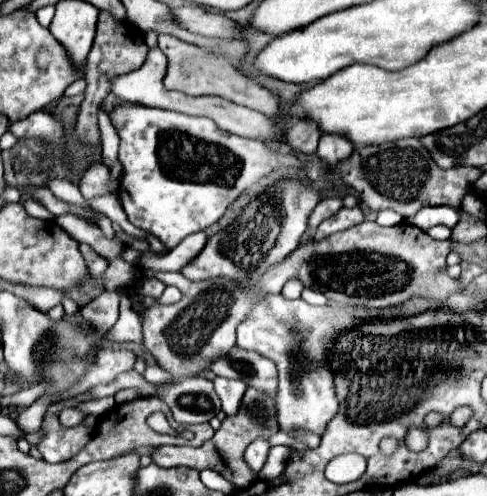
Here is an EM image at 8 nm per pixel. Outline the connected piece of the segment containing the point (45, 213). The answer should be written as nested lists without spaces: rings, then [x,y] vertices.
[[[25,200],[25,202],[23,202],[23,208],[25,208],[25,212],[27,212],[29,216],[33,216],[33,218],[53,220],[51,212],[49,212],[49,210],[45,210],[45,208],[43,208],[39,202],[35,202],[35,200]]]

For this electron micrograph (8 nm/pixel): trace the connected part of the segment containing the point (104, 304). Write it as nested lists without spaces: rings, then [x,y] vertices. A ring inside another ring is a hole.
[[[105,290],[95,300],[85,304],[79,312],[81,312],[83,322],[91,324],[99,332],[105,332],[119,318],[119,294]]]

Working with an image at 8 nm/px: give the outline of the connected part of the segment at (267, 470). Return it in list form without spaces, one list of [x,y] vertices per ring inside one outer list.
[[[273,446],[269,450],[269,456],[267,456],[267,462],[265,462],[263,470],[259,472],[259,478],[261,480],[279,478],[279,474],[283,474],[289,458],[291,458],[291,448],[289,446]]]

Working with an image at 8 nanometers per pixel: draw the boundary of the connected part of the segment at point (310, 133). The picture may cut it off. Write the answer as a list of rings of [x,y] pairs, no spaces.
[[[303,118],[295,120],[287,130],[287,142],[305,154],[313,154],[317,150],[319,138],[319,126],[315,126],[315,122],[303,122]]]

